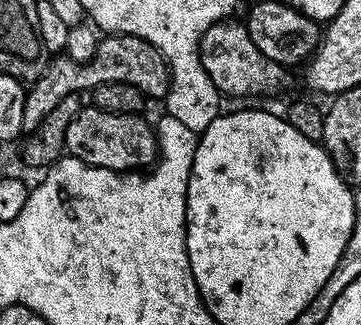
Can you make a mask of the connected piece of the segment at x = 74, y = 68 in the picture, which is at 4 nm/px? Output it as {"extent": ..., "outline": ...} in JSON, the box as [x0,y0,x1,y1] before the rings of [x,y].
{"extent":[23,33,170,130],"outline":[[[127,33],[103,36],[96,47],[96,55],[92,55],[88,63],[81,65],[71,57],[58,55],[47,64],[39,77],[26,89],[23,130],[35,129],[44,115],[48,115],[48,111],[52,111],[52,107],[56,107],[56,103],[60,103],[60,99],[69,93],[81,94],[82,89],[90,91],[100,83],[132,83],[132,87],[139,89],[148,99],[162,99],[170,89],[170,69],[161,51],[144,39]]]}

